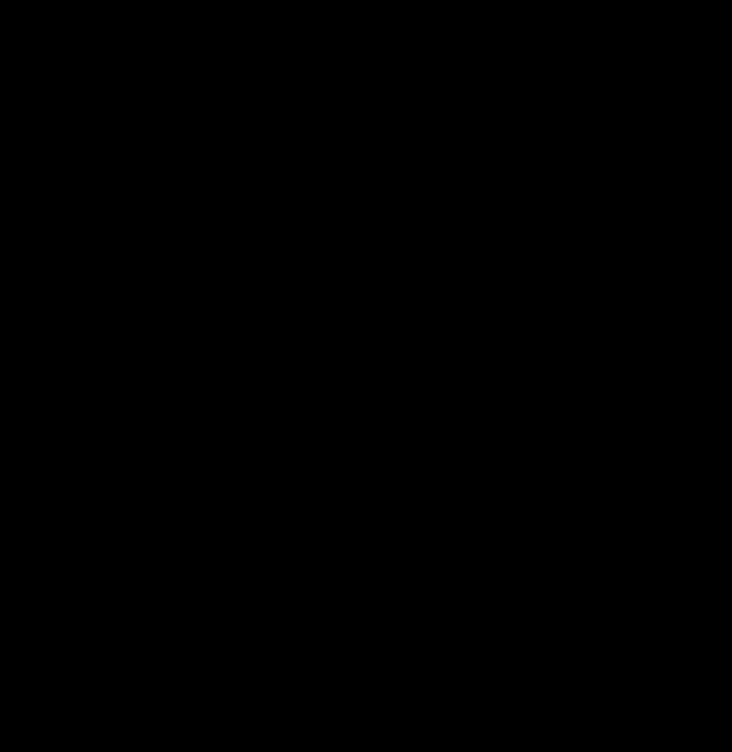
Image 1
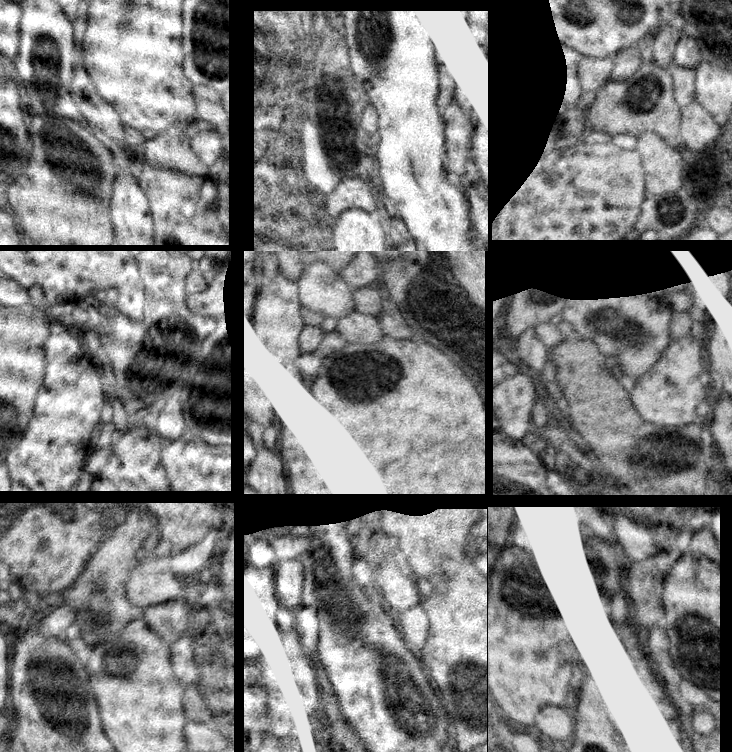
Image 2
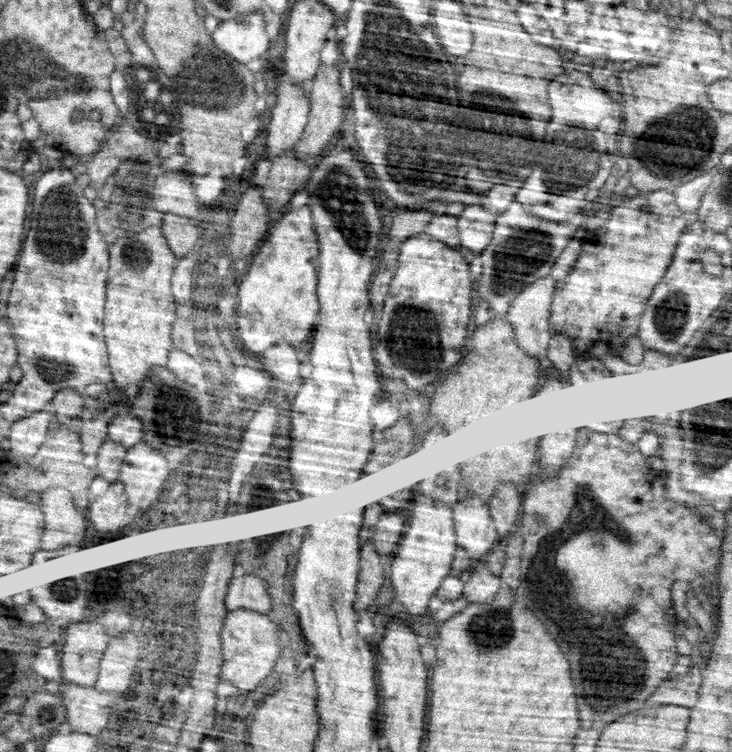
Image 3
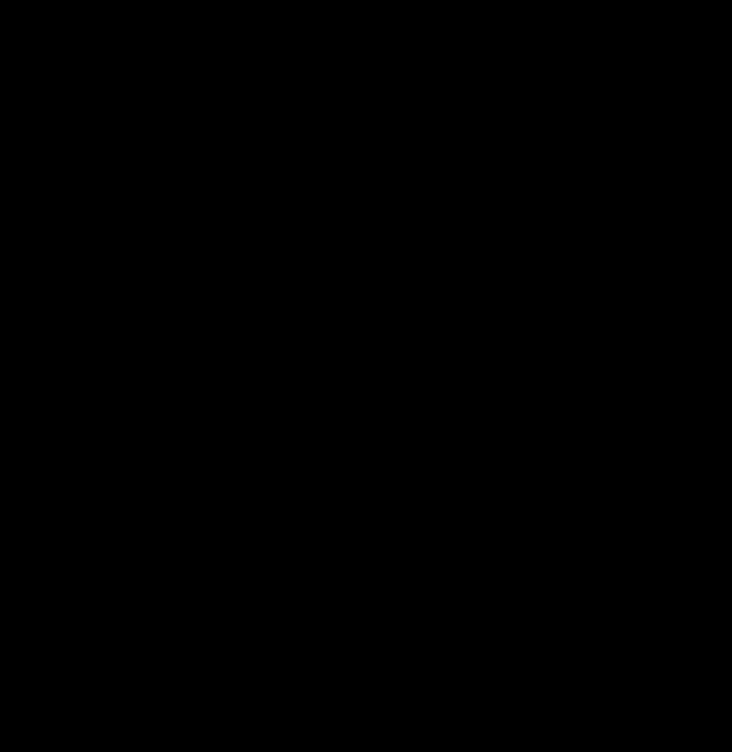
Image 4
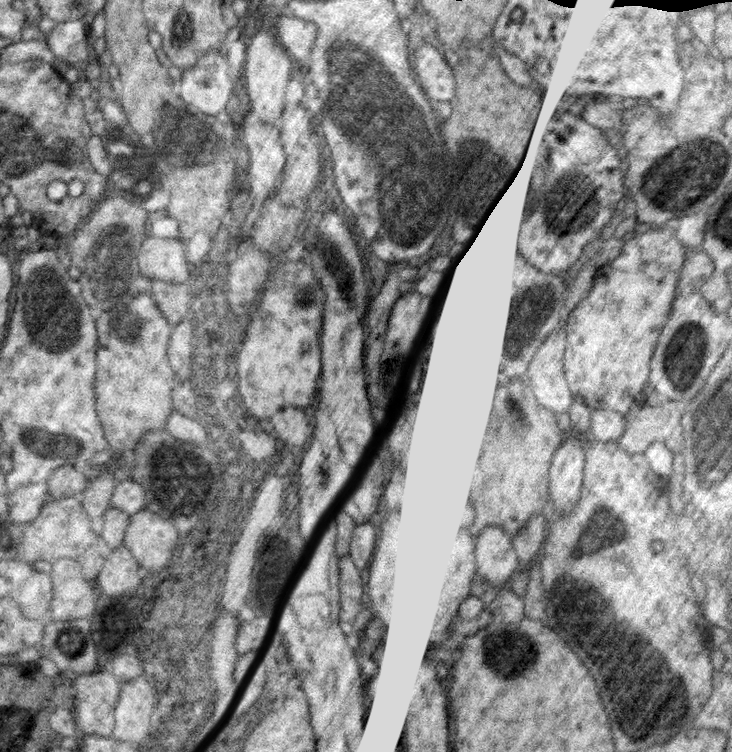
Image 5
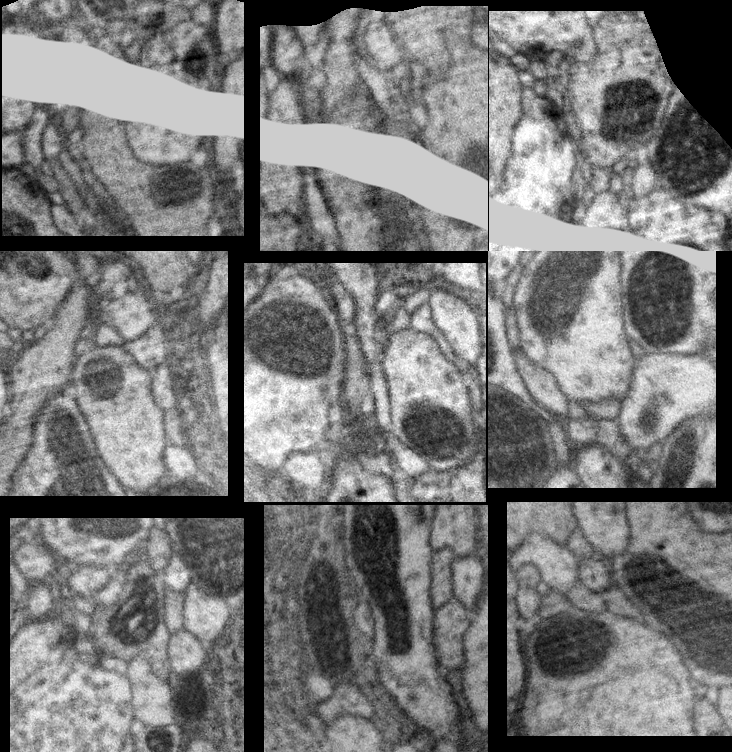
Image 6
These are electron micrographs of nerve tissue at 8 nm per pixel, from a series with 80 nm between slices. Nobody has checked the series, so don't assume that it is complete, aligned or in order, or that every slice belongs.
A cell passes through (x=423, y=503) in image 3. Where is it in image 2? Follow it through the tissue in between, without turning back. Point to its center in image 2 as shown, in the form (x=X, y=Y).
(x=274, y=347)

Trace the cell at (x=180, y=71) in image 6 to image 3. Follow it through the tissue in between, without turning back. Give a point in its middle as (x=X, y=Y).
(x=245, y=40)

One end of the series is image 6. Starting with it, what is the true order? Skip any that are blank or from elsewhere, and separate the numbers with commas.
6, 2, 5, 3

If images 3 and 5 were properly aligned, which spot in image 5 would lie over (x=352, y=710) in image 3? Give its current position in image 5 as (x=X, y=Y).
(x=346, y=720)

